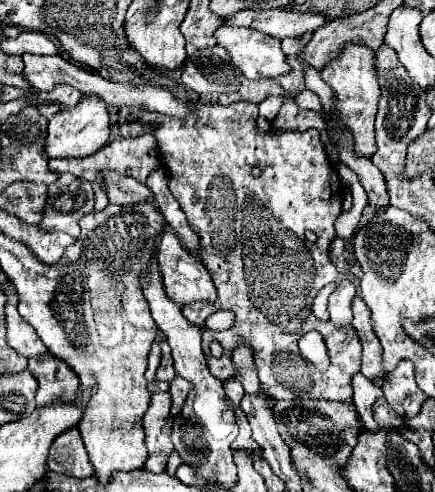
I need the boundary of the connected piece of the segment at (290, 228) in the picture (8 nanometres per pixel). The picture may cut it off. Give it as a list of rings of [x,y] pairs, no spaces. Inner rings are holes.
[[[195,103],[195,111],[189,113],[187,117],[163,117],[165,123],[159,123],[157,119],[161,119],[161,115],[155,115],[155,113],[149,113],[149,111],[141,111],[137,115],[141,115],[141,119],[147,123],[147,127],[129,127],[127,123],[127,115],[133,113],[133,107],[119,107],[119,113],[117,113],[117,123],[119,123],[119,131],[123,137],[139,137],[143,133],[151,133],[157,141],[157,149],[159,149],[159,155],[163,157],[163,167],[169,171],[169,189],[171,193],[175,195],[177,203],[181,205],[183,213],[187,215],[187,221],[189,225],[201,235],[201,241],[203,241],[203,253],[201,253],[201,261],[203,265],[209,269],[213,281],[215,281],[215,287],[219,291],[219,301],[215,301],[215,305],[185,305],[183,307],[183,317],[189,319],[189,323],[193,323],[195,327],[201,329],[201,343],[203,343],[203,353],[207,357],[207,363],[209,363],[209,369],[211,373],[225,381],[229,377],[235,375],[235,365],[231,363],[231,349],[235,347],[235,333],[247,333],[247,341],[251,341],[251,347],[255,349],[255,365],[257,365],[257,373],[259,373],[259,379],[261,379],[261,389],[265,395],[269,395],[271,399],[299,399],[299,397],[305,397],[305,399],[325,399],[325,401],[345,401],[345,403],[353,403],[353,393],[351,393],[351,375],[357,373],[357,369],[361,367],[361,343],[359,343],[359,337],[355,333],[355,329],[349,325],[349,327],[343,327],[343,329],[333,329],[329,321],[319,321],[313,313],[311,313],[311,305],[313,305],[313,299],[317,297],[317,293],[327,285],[327,283],[333,283],[337,279],[337,267],[331,263],[329,259],[329,247],[331,241],[335,239],[335,229],[333,229],[333,223],[335,219],[341,215],[341,201],[343,201],[343,183],[341,183],[341,177],[339,173],[333,169],[327,153],[325,153],[325,147],[323,147],[323,141],[319,137],[319,131],[317,129],[309,129],[309,131],[303,131],[303,133],[281,133],[281,131],[269,131],[269,133],[259,133],[255,129],[255,119],[257,119],[257,107],[251,105],[251,103],[231,103],[227,107],[221,107],[217,103],[209,105],[209,103]],[[259,167],[261,169],[261,175],[259,177],[253,177],[253,169]],[[307,231],[313,231],[317,235],[317,241],[315,243],[309,243],[305,233]],[[219,309],[229,309],[235,313],[235,325],[227,331],[211,331],[211,329],[205,329],[205,319],[219,311]],[[309,331],[315,331],[321,333],[325,345],[327,345],[327,351],[331,355],[331,365],[327,371],[315,371],[315,367],[301,357],[299,353],[299,347],[297,347],[297,341],[309,333]],[[217,341],[221,343],[223,347],[223,355],[221,357],[211,357],[211,343]]]

